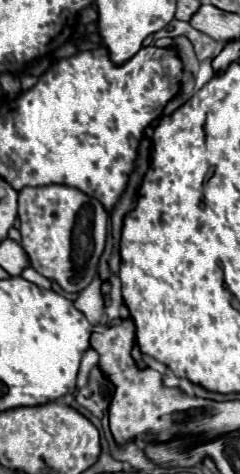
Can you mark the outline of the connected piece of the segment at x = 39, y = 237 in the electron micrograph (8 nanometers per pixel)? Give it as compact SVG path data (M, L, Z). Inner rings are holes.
M37 186L19 192L21 248L31 266L45 278L57 282L63 292L83 292L97 274L99 258L107 240L109 214L103 204L71 186Z

